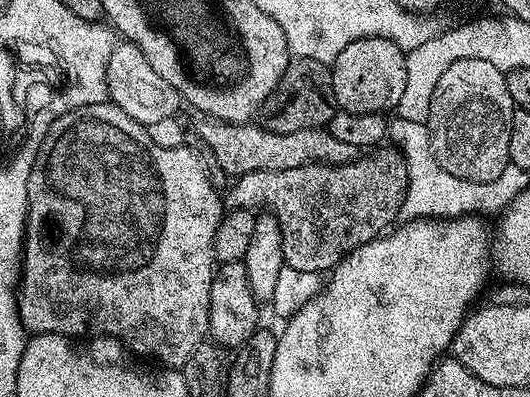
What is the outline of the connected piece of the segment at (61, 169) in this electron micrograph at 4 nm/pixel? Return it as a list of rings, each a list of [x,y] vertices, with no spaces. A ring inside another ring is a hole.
[[[112,101],[80,107],[74,111],[63,113],[63,117],[56,119],[51,125],[49,132],[46,133],[45,140],[41,143],[39,153],[35,157],[35,165],[31,169],[31,177],[27,181],[27,201],[29,202],[29,212],[25,218],[25,242],[23,244],[23,254],[21,256],[21,275],[23,278],[19,283],[19,298],[17,300],[17,309],[21,313],[21,326],[25,328],[26,332],[32,333],[33,335],[108,337],[110,339],[120,339],[134,356],[141,357],[140,355],[146,355],[147,358],[154,359],[154,361],[157,362],[154,364],[160,365],[165,369],[184,368],[187,357],[191,357],[191,353],[195,353],[197,346],[200,343],[206,342],[207,336],[209,335],[209,290],[212,287],[215,274],[213,238],[217,232],[217,226],[220,225],[223,218],[223,210],[221,211],[221,203],[223,207],[222,196],[219,194],[219,191],[213,187],[213,183],[209,179],[209,175],[205,171],[205,167],[197,152],[190,149],[188,146],[176,147],[175,149],[159,149],[159,145],[155,145],[155,141],[151,141],[149,128],[144,127],[139,121],[127,117],[127,113],[123,113],[123,109],[116,107]]]

